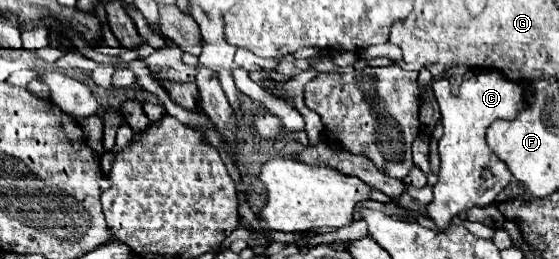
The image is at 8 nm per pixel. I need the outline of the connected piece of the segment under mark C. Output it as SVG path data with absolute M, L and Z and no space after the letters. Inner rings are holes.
M487 71L487 73L475 73L467 77L461 83L459 95L453 95L449 91L449 81L445 77L433 81L435 99L441 109L441 123L443 123L443 139L439 141L439 155L441 155L441 171L439 181L433 187L433 201L427 205L429 217L437 223L439 231L447 229L451 219L457 217L463 211L469 211L471 207L487 207L495 201L497 193L501 193L509 181L511 171L505 167L505 163L489 151L485 141L487 127L497 119L515 119L521 101L523 101L523 89L519 83L509 81L499 71ZM489 169L493 173L491 179L483 179L483 171Z

